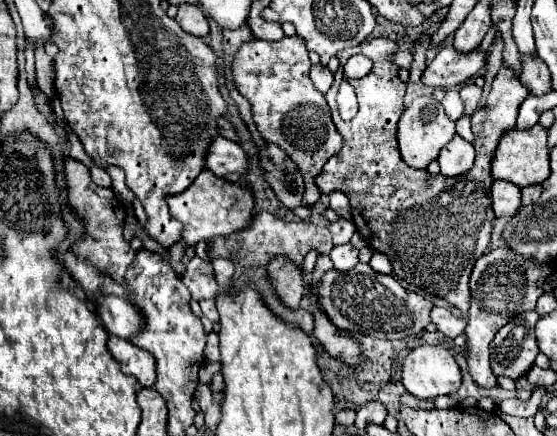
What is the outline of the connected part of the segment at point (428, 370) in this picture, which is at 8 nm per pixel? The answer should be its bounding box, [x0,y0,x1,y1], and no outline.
[403,345,461,399]

